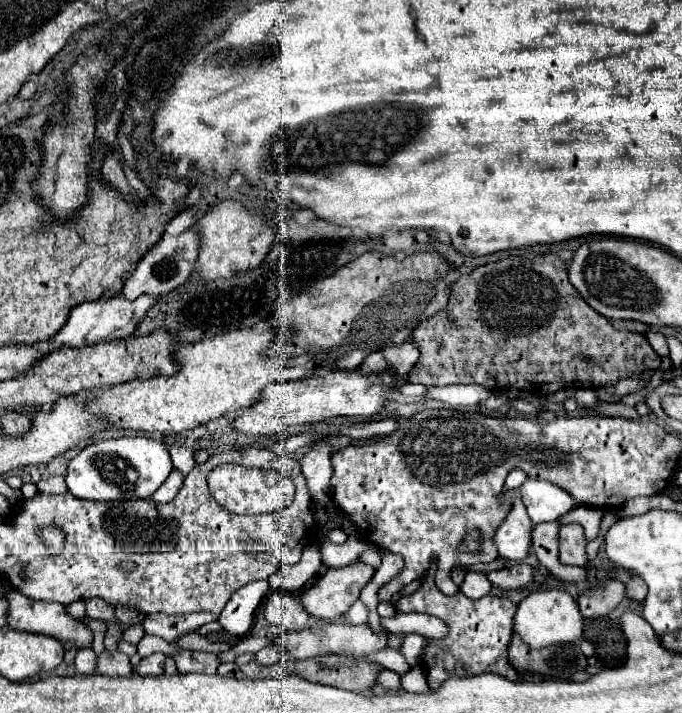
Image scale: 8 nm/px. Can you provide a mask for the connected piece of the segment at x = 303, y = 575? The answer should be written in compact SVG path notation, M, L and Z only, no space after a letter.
M311 545L303 551L303 557L299 563L291 565L291 567L281 567L275 575L269 577L269 585L271 589L283 589L289 593L295 593L299 589L303 589L319 571L321 567L321 553L317 545Z

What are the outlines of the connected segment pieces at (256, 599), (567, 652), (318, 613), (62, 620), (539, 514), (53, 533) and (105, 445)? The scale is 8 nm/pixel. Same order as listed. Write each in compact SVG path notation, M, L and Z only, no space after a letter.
M253 581L235 591L219 615L219 623L223 625L223 629L227 629L231 635L245 635L251 629L253 613L265 597L267 589L267 581Z
M513 635L509 645L509 663L519 673L531 671L561 681L569 681L573 673L587 669L587 657L581 653L577 643L533 651L517 635Z
M353 563L343 569L327 569L301 597L305 611L317 619L339 619L359 599L361 589L369 583L375 569L363 563Z
M9 591L5 593L5 599L9 603L7 609L7 625L9 629L15 631L27 631L27 633L37 633L37 635L47 635L53 637L61 643L69 643L75 649L83 649L83 647L91 647L93 645L93 631L91 627L83 621L83 619L75 619L67 613L67 607L61 603L45 603L45 601L29 601L29 597L17 593L17 591Z
M527 477L521 487L503 489L499 495L505 503L513 503L515 497L527 507L533 523L555 521L573 509L573 499L569 499L569 493L549 481L535 481L531 477Z
M49 527L49 529L43 529L43 531L41 531L41 535L43 535L45 545L53 547L55 551L59 551L59 549L61 549L61 545L63 545L63 533L61 533L61 531L57 531L57 529Z
M149 437L103 439L87 445L67 469L67 487L79 499L115 501L133 497L151 497L169 477L173 465L167 447Z

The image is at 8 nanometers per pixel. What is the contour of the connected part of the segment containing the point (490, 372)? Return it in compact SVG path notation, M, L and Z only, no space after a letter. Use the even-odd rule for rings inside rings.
M545 253L545 255L537 255L537 257L507 257L507 259L501 259L501 261L495 261L495 263L487 263L487 265L481 265L477 267L475 271L471 271L469 275L463 275L459 277L453 287L451 287L451 297L449 297L449 303L443 311L435 313L433 317L425 319L419 323L419 327L413 331L411 339L417 343L419 351L421 351L421 357L419 361L415 363L415 367L411 369L409 373L409 381L411 383L423 383L423 385L459 385L459 383L479 383L491 391L499 391L499 389L509 389L523 383L523 381L529 381L529 383L535 383L539 387L545 387L547 393L555 393L563 387L603 387L603 385L609 385L621 377L627 377L631 373L641 373L645 369L657 369L661 365L661 357L651 349L649 341L645 339L645 335L641 333L631 333L631 331L617 331L615 327L611 327L609 319L605 319L603 315L599 315L597 311L593 311L585 301L583 297L579 297L577 289L569 283L567 279L567 265L553 253ZM581 355L587 355L589 361L581 361Z

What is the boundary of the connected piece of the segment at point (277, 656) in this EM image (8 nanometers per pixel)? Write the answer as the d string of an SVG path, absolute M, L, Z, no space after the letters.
M267 645L265 649L261 649L257 655L255 655L255 661L259 665L273 665L277 661L281 661L285 657L285 653L281 653L281 649L277 649L275 645Z

